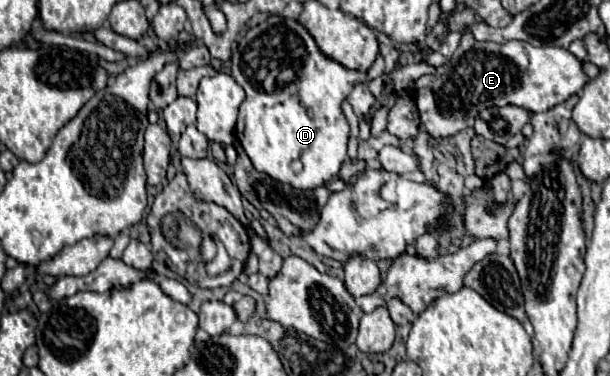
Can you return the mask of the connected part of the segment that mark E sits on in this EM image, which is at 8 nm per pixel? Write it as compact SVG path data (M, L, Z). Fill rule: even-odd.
M466 29L460 47L448 63L436 67L434 75L424 75L414 83L420 121L432 137L448 137L474 125L478 113L486 107L518 105L532 113L548 111L564 103L588 83L582 61L562 47L534 47L524 41L480 43Z

